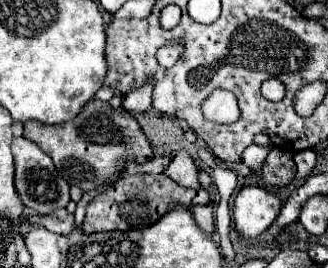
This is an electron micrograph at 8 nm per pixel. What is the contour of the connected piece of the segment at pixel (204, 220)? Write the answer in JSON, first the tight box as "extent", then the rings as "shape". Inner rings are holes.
{"extent":[195,206,213,238],"shape":[[[195,206],[195,222],[197,226],[201,226],[201,230],[205,230],[205,234],[209,234],[209,238],[213,236],[213,206]]]}

